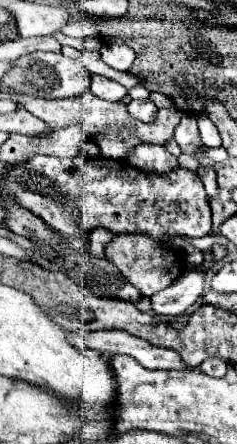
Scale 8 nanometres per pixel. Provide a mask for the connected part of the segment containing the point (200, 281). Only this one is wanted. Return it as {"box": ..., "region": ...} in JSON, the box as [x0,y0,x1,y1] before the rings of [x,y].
{"box":[152,271,206,317],"region":[[[188,271],[176,279],[172,287],[158,291],[152,301],[152,311],[164,317],[180,317],[190,311],[190,307],[200,299],[206,285],[206,273]]]}

